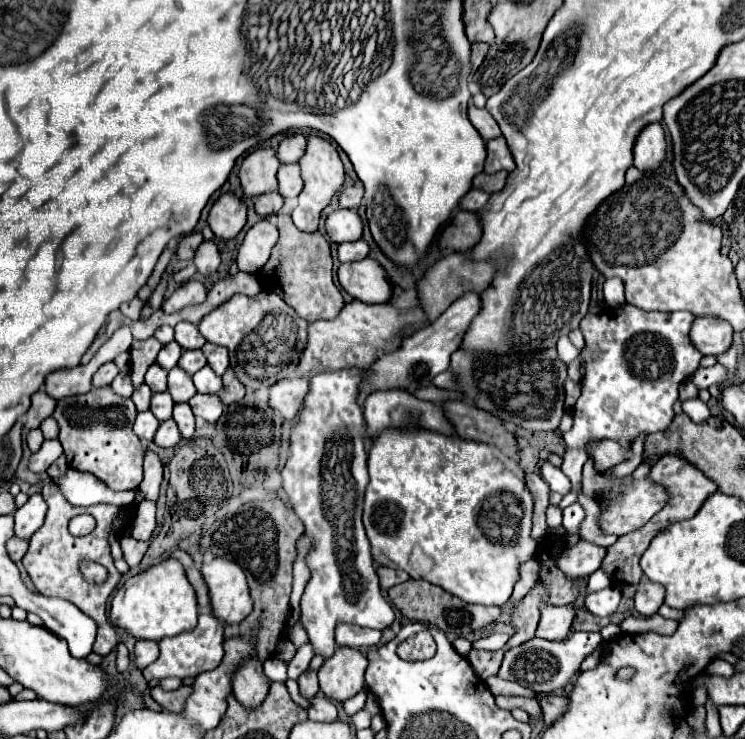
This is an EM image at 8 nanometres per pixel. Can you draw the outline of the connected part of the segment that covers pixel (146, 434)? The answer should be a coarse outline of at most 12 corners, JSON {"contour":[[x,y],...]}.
{"contour":[[151,411],[135,419],[135,435],[153,441],[159,421]]}

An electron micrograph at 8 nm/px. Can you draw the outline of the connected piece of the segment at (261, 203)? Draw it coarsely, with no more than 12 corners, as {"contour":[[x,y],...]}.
{"contour":[[277,191],[255,197],[255,211],[261,217],[277,213],[283,197]]}

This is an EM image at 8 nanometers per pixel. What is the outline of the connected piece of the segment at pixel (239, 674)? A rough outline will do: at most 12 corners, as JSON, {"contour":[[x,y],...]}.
{"contour":[[253,653],[233,673],[233,695],[257,707],[269,685]]}

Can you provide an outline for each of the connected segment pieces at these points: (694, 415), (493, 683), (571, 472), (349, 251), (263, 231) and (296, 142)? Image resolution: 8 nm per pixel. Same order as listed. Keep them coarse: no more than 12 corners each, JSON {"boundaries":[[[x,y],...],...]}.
{"boundaries":[[[701,399],[683,403],[683,411],[693,423],[707,421],[709,407]],[[499,679],[485,683],[493,695],[533,695],[519,683]],[[687,311],[583,317],[589,353],[561,471],[589,439],[671,425],[703,355]],[[363,239],[339,243],[337,257],[341,263],[359,261],[369,255]],[[261,219],[247,231],[237,251],[239,271],[267,263],[277,225]],[[305,135],[285,137],[277,147],[281,163],[297,163],[305,151]]]}

